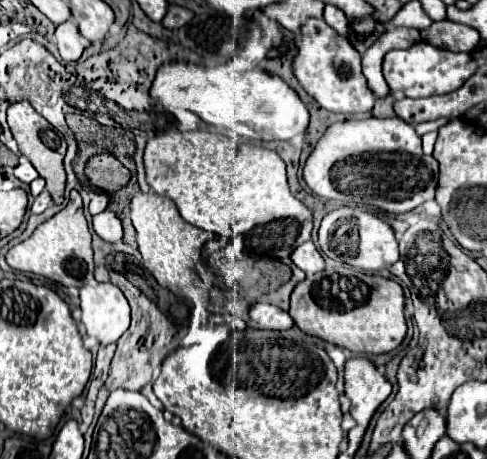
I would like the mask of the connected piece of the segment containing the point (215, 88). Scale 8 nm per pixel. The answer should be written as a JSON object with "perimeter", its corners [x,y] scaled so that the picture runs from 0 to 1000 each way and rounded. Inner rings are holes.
{"perimeter":[[[464,135],[456,144],[402,144],[402,139],[333,139],[316,170],[308,209],[329,218],[341,235],[370,231],[407,248],[423,270],[468,279],[497,301],[513,305],[600,305],[612,292],[628,292],[637,248],[612,205],[571,166],[534,153],[513,135]],[[423,153],[448,166],[427,166]]]}

